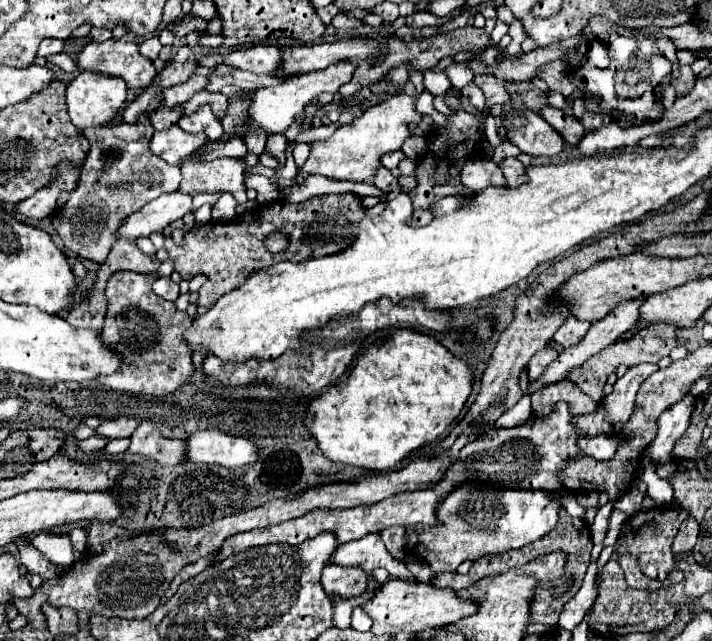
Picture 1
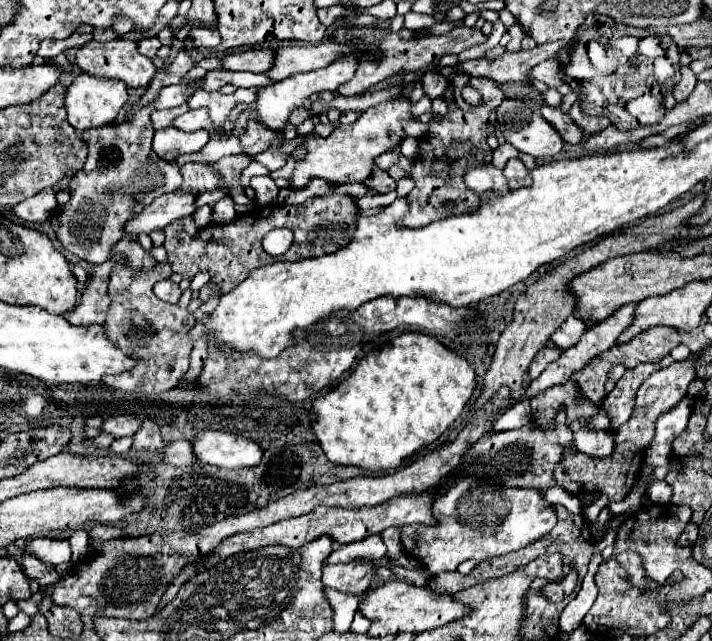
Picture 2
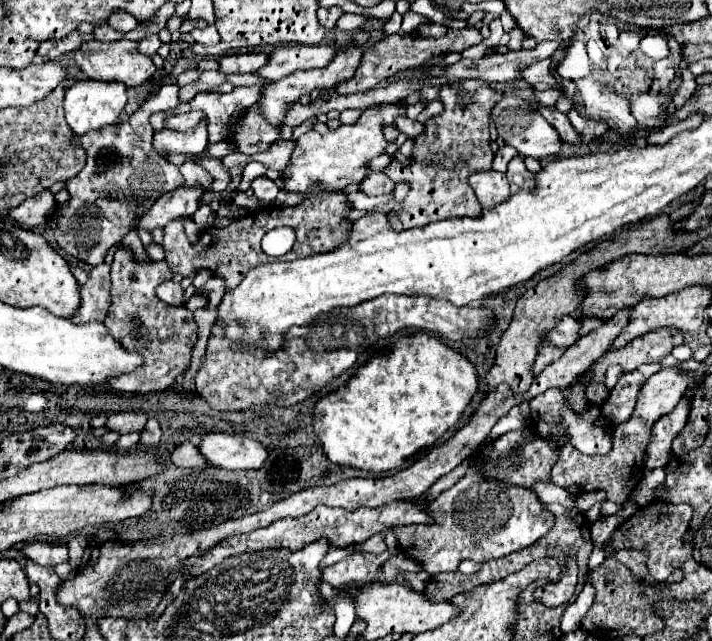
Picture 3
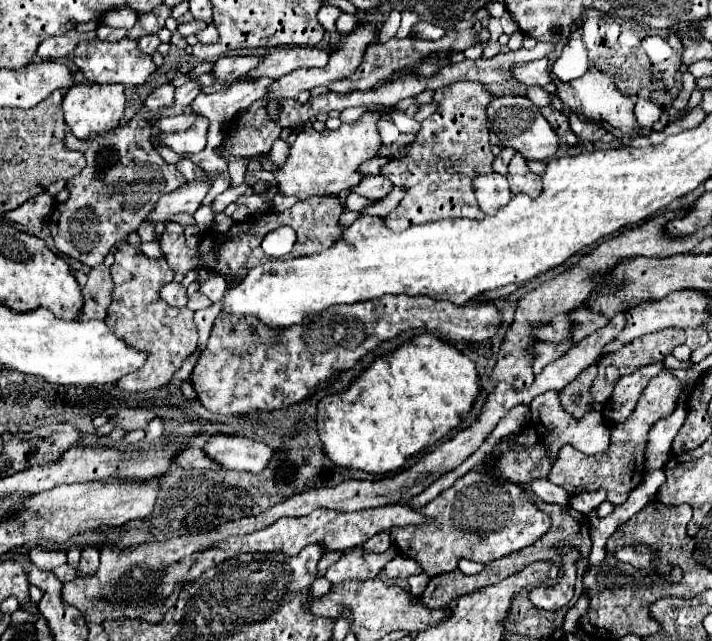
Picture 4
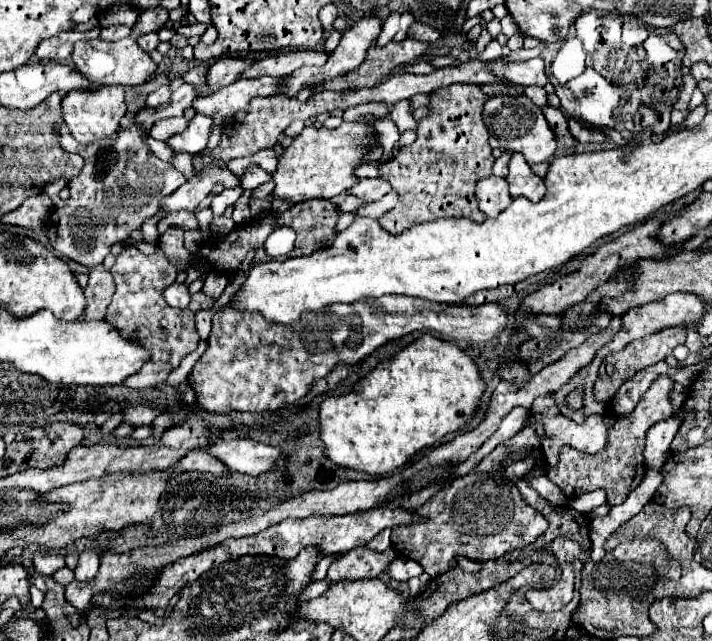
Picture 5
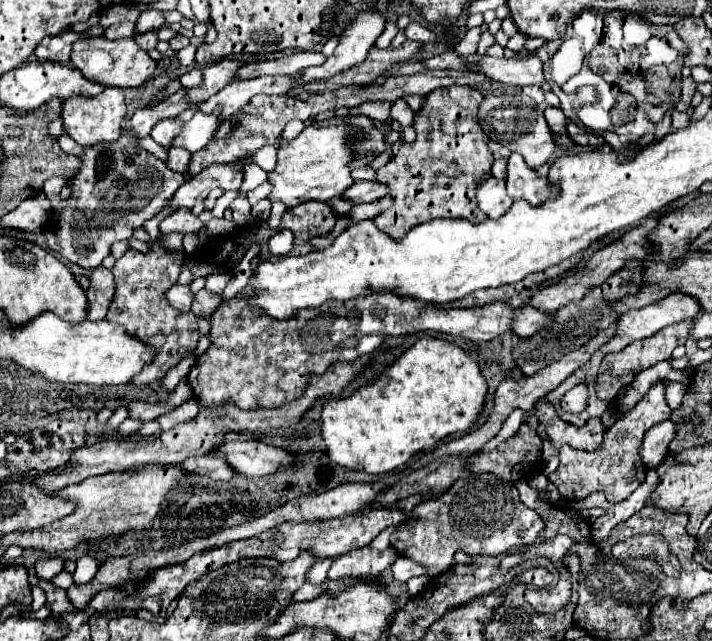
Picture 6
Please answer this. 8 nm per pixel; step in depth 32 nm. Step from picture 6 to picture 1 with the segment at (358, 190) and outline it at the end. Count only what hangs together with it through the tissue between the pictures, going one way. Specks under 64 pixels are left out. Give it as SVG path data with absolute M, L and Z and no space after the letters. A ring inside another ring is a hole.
M384 166L376 172L374 184L376 184L380 190L384 190L384 192L400 192L398 178L392 176L392 170L388 170L388 168L384 168Z

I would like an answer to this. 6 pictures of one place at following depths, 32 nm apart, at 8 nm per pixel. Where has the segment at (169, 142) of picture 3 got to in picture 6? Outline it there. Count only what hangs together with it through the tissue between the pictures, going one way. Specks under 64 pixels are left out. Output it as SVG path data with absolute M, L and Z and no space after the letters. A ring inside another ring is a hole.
M220 110L214 112L214 114L196 112L194 118L190 122L186 122L186 128L182 130L182 134L178 134L172 140L172 146L184 148L192 154L198 152L200 148L204 148L218 128L218 114L220 114Z

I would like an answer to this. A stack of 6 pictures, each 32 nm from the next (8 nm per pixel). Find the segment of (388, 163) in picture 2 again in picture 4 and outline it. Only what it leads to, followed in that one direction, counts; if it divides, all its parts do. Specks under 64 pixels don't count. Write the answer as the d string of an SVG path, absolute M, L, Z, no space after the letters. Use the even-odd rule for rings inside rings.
M374 157L362 164L358 171L363 175L378 174L379 168L388 163L387 157Z

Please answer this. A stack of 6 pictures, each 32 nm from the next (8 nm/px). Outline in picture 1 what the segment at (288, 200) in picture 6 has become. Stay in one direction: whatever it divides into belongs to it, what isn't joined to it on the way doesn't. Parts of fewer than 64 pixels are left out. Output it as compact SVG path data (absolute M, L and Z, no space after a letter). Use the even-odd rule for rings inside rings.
M398 90L392 98L368 108L360 118L352 120L350 124L342 124L334 136L328 140L310 142L312 152L300 172L298 182L302 182L308 174L322 174L328 178L342 178L342 180L360 180L368 182L382 166L380 158L388 152L400 150L406 138L414 136L410 130L412 122L422 122L422 114L416 110L416 96Z

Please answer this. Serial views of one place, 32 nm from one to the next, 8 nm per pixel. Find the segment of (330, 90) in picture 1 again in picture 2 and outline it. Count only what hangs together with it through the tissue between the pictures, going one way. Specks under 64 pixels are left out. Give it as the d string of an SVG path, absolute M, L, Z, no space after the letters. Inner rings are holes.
M344 56L344 58L338 58L334 64L330 64L328 68L322 68L322 70L312 70L312 72L304 72L304 74L294 74L294 76L288 76L286 80L280 80L276 84L270 84L266 88L258 88L258 96L256 96L256 102L254 102L254 114L256 114L256 120L260 120L266 128L274 130L274 132L282 132L288 124L290 124L290 116L294 110L302 108L304 102L312 96L312 94L320 94L320 92L336 92L338 86L346 84L354 72L356 72L356 58L354 56Z

